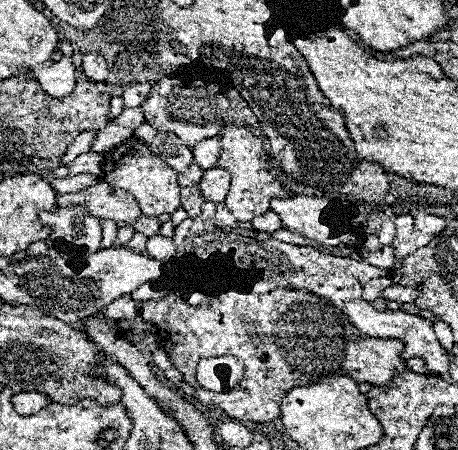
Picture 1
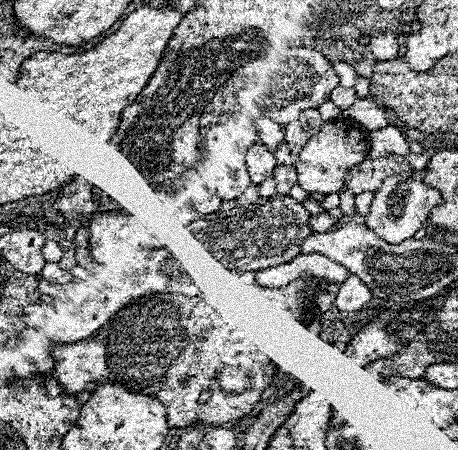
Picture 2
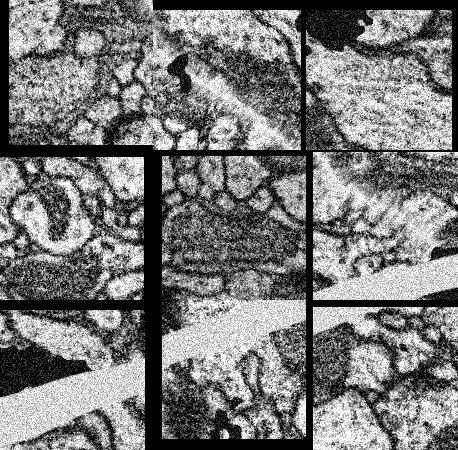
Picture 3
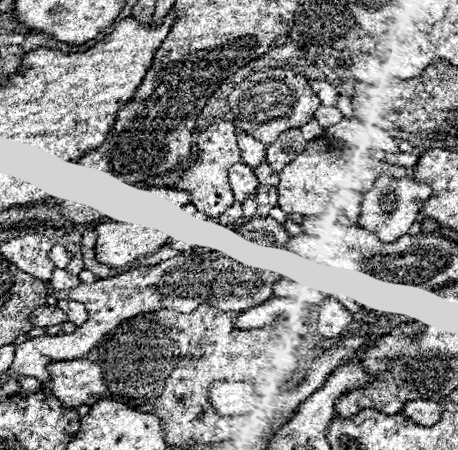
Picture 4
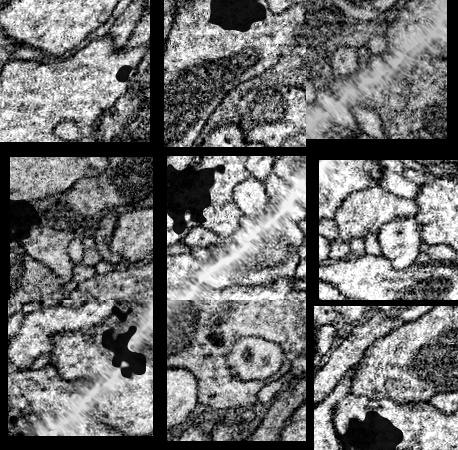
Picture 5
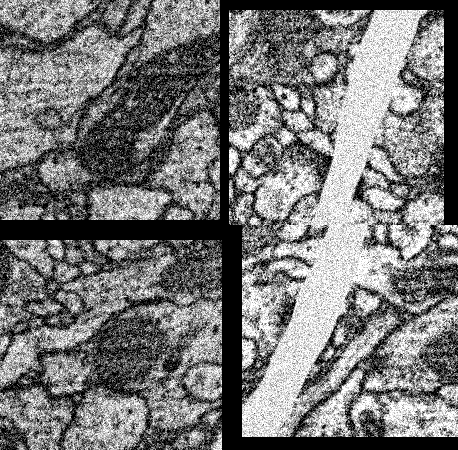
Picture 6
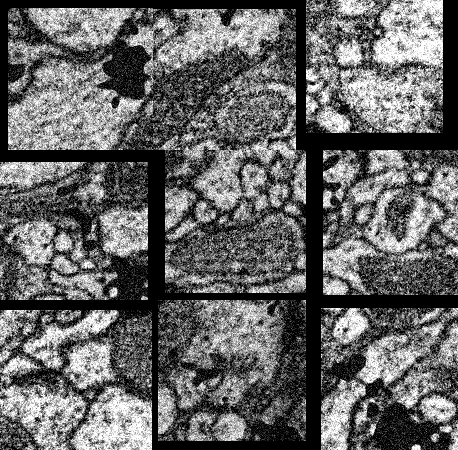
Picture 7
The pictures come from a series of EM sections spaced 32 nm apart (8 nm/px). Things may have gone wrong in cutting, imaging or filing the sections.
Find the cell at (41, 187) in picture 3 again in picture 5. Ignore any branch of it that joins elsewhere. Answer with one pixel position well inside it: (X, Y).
(400, 241)

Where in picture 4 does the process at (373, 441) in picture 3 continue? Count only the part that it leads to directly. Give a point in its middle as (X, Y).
(114, 443)

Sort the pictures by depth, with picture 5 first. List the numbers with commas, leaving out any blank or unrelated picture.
5, 6, 1, 4, 2, 7, 3

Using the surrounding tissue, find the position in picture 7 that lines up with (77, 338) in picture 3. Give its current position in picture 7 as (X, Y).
(377, 353)

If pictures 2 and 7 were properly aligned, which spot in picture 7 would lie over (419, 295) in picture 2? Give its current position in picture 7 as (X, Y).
(419, 321)

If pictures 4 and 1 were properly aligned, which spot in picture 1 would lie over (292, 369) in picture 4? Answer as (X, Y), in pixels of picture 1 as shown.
(159, 364)

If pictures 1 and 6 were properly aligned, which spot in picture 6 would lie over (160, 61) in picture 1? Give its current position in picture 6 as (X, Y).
(261, 63)

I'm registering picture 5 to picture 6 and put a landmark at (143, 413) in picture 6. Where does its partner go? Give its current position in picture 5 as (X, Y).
(192, 390)

